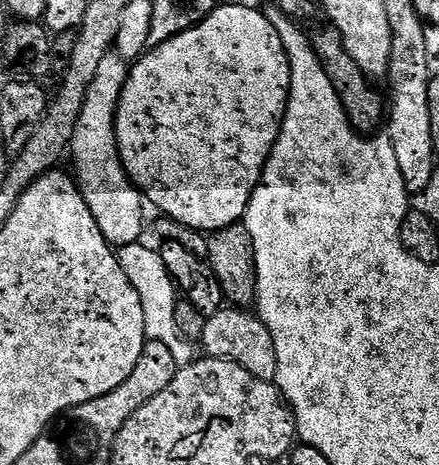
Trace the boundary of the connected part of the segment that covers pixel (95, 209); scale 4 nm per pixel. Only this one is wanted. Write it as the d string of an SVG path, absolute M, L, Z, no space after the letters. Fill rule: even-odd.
M110 53L100 62L91 85L87 88L86 100L75 125L75 137L69 143L71 159L74 159L72 174L77 181L99 233L109 242L110 247L120 249L132 243L142 242L145 231L146 200L125 171L125 166L117 144L117 106L125 83L129 79L131 67L116 53Z

